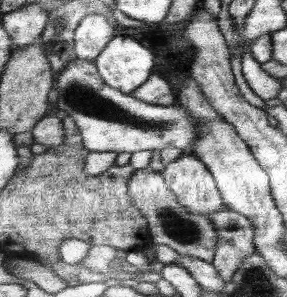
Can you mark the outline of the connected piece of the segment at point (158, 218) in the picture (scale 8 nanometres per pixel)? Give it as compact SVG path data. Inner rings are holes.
M151 167L138 170L130 180L130 190L135 205L141 208L150 220L154 243L171 246L181 255L193 256L211 263L216 260L219 234L215 224L209 216L194 214L187 206L180 204L177 194L169 187L161 172L155 172Z

